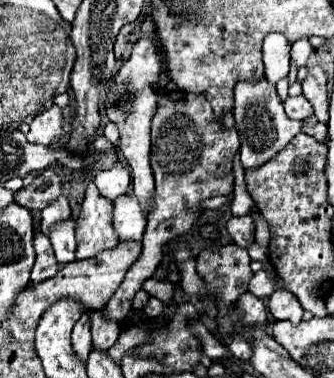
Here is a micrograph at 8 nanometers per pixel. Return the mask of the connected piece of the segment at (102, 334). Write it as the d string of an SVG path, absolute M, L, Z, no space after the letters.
M91 311L93 317L93 343L91 343L91 351L97 353L107 353L109 347L115 345L117 337L119 337L119 323L115 321L101 321L101 311Z

